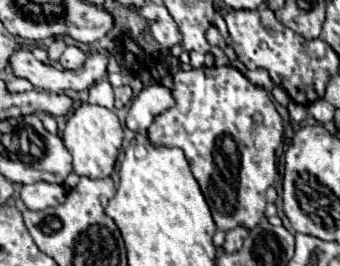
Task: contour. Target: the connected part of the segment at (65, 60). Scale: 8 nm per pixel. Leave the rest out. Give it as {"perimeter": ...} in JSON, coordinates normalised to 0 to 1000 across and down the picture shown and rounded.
{"perimeter":[[[194,177],[194,192],[176,214],[176,237],[188,259],[229,259],[253,222],[253,199],[229,177]]]}

